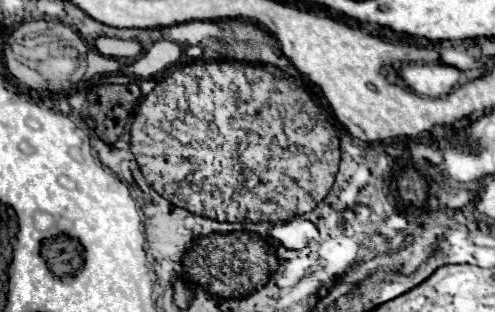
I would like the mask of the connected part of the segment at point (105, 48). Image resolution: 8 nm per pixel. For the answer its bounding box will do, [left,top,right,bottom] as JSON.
[96,36,142,58]

